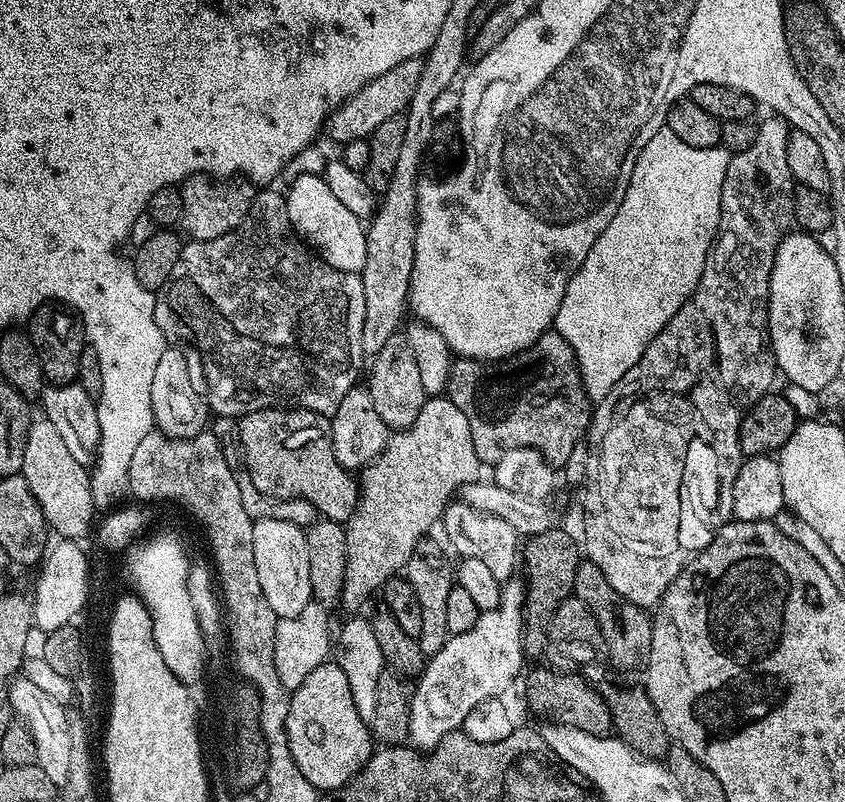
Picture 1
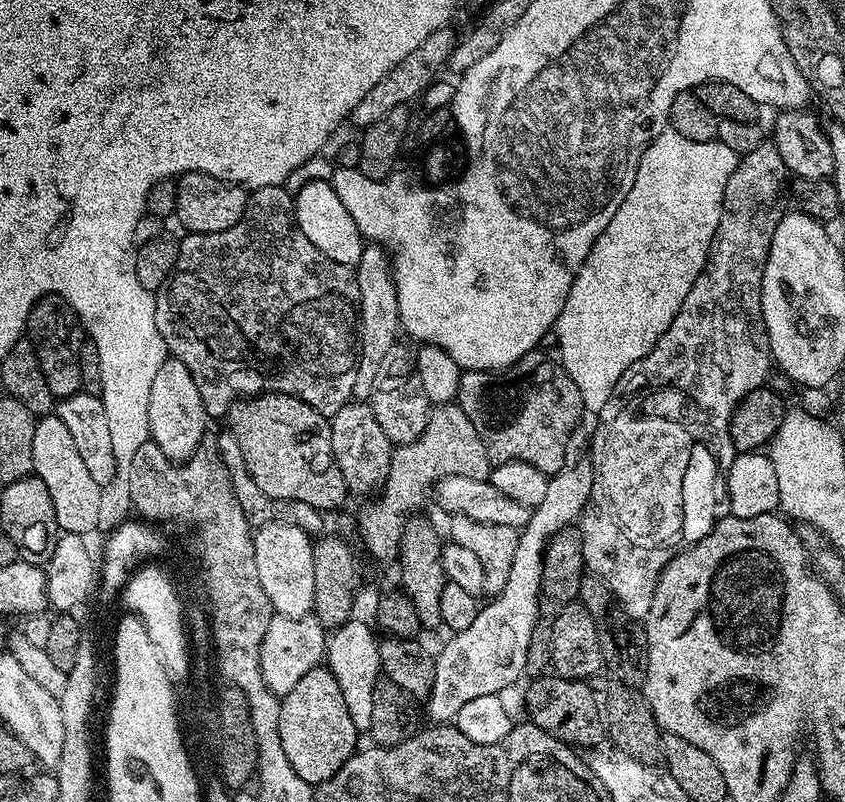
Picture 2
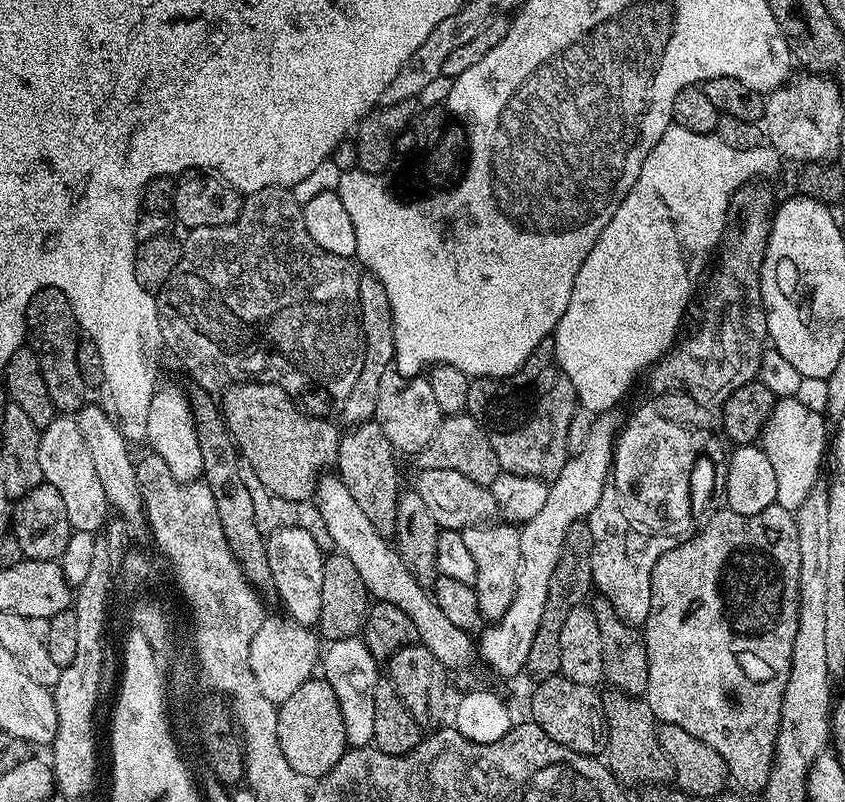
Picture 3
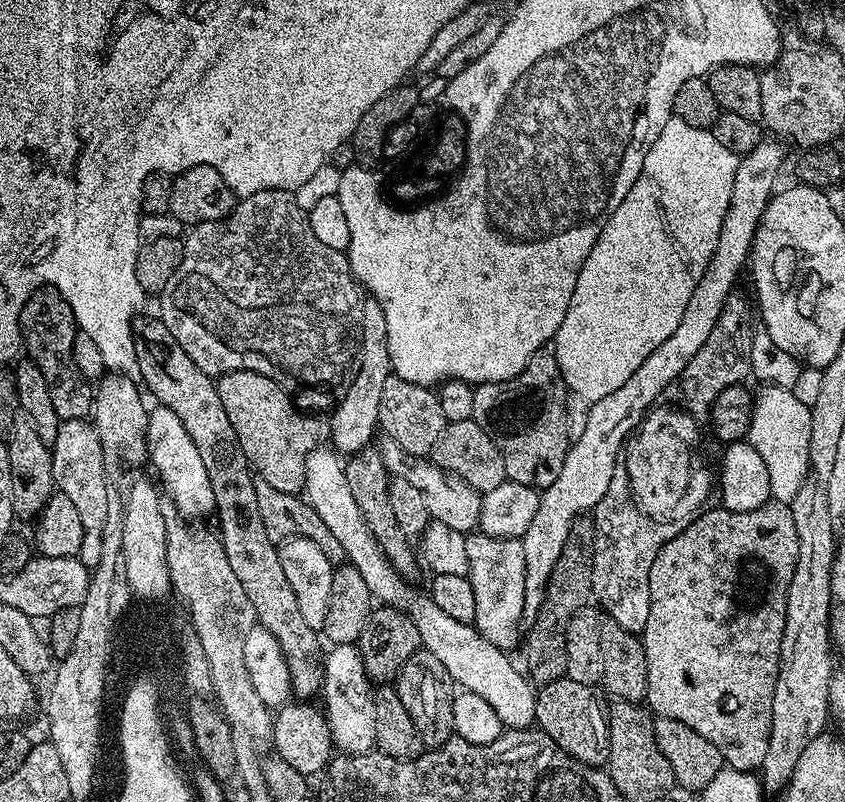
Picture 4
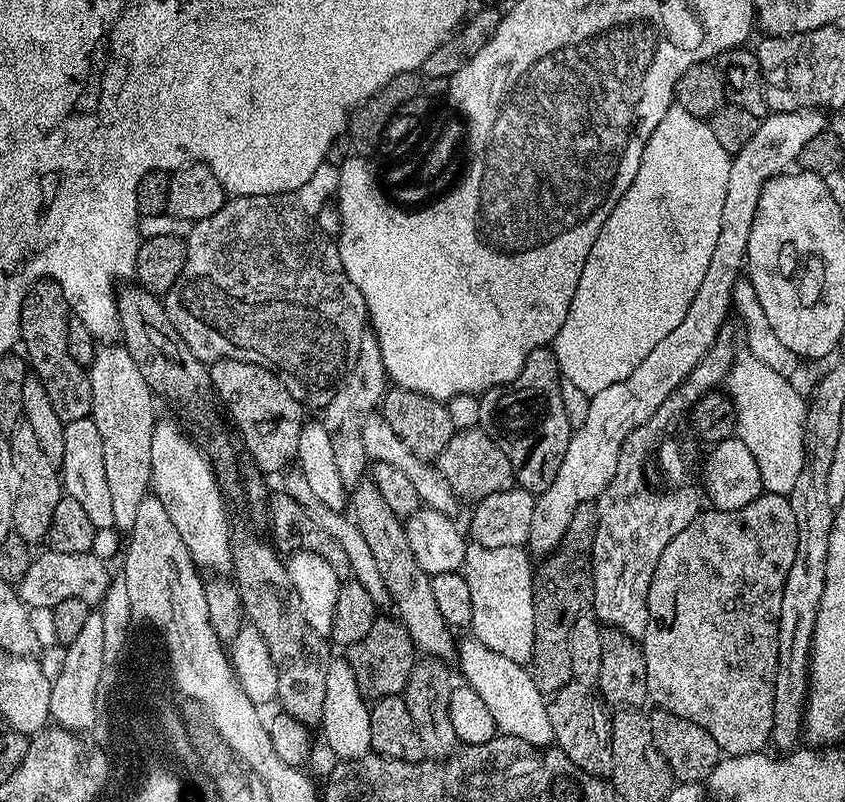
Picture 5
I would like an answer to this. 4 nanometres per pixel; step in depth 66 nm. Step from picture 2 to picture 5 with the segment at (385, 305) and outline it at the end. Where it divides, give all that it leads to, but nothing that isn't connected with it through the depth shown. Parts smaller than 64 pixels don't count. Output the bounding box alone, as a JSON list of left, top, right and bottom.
[322,330,388,489]

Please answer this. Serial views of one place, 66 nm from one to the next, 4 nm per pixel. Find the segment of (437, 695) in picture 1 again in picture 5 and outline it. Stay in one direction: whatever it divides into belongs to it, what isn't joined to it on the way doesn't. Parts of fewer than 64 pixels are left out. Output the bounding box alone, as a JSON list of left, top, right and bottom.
[526,108,825,558]

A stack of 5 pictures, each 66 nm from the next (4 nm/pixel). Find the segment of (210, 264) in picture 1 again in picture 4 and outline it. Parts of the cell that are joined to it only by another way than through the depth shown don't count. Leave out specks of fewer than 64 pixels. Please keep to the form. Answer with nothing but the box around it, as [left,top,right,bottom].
[158,190,365,389]

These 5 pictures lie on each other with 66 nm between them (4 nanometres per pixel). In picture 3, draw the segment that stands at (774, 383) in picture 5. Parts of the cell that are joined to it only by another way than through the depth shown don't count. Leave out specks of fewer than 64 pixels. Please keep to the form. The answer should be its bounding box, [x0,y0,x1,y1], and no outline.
[762,396,828,513]

